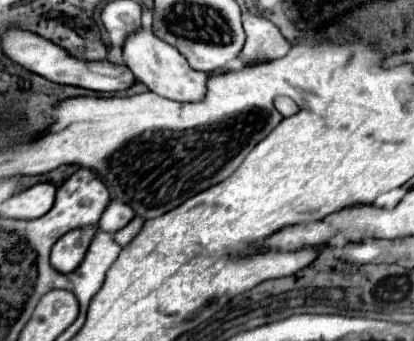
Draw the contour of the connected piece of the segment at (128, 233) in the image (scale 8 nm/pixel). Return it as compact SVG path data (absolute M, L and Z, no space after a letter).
M135 217L129 225L125 225L123 229L119 229L113 237L115 237L115 241L119 243L119 245L125 245L125 243L129 243L135 235L137 235L137 231L141 229L141 225L143 225L143 219L141 217Z

